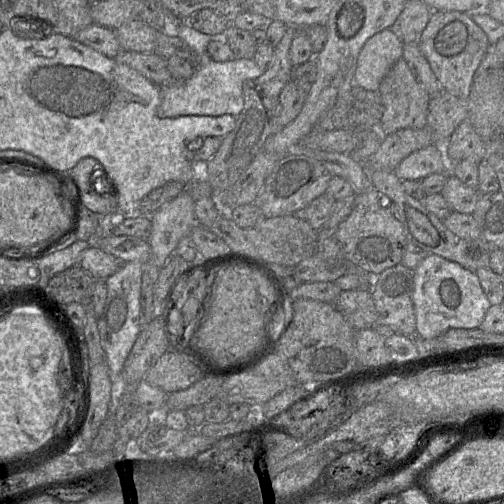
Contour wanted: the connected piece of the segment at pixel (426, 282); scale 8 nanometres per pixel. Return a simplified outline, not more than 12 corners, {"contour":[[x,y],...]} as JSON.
{"contour":[[436,254],[414,268],[415,334],[477,329],[475,271]]}

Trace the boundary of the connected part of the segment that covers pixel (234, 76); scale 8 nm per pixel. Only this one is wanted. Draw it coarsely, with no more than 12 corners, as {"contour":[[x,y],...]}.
{"contour":[[184,21],[177,36],[196,71],[159,86],[161,118],[237,117],[244,81],[266,69],[253,59],[212,60],[207,46],[222,36]]}

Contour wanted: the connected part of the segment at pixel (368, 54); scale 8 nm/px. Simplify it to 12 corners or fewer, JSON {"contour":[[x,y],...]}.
{"contour":[[394,28],[362,47],[354,83],[376,91],[402,58]]}

